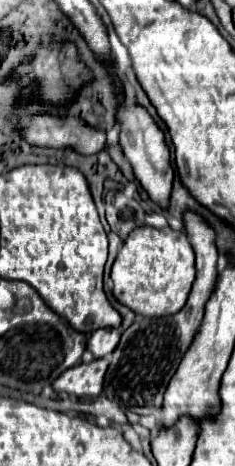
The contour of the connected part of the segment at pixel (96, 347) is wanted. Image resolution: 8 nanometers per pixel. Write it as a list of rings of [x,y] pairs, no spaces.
[[[112,327],[96,329],[88,339],[88,349],[94,353],[96,359],[108,357],[116,349],[116,345],[120,341],[120,335],[122,335],[120,329],[112,329]]]

